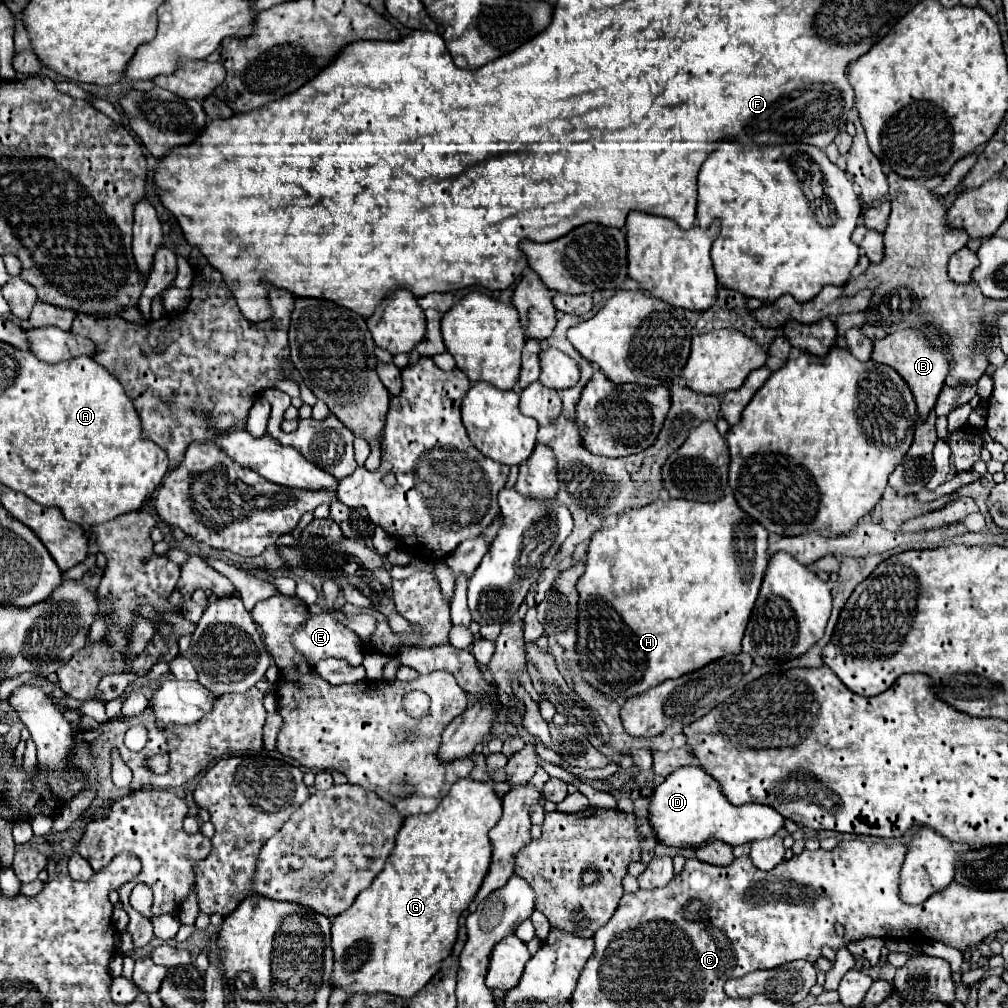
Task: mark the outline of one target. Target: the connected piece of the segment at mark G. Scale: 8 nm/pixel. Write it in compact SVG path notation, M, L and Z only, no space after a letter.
M462 778L458 782L452 784L450 792L442 798L440 806L430 812L430 814L414 814L414 816L408 816L396 836L396 846L392 850L392 854L388 856L386 860L386 866L384 870L374 878L374 882L362 890L354 904L336 916L334 924L332 924L332 950L334 950L334 972L332 972L332 986L342 986L346 990L346 994L354 994L354 992L370 992L370 994L376 994L376 992L386 992L386 994L394 994L394 996L414 996L420 988L424 988L428 984L428 980L440 970L440 962L450 956L452 952L452 946L458 938L458 920L460 920L460 914L468 908L468 904L474 900L474 896L478 894L480 886L482 886L482 880L486 878L486 872L492 864L492 842L488 838L488 832L490 828L500 820L502 816L502 798L494 792L494 784L492 782L478 782L474 778Z

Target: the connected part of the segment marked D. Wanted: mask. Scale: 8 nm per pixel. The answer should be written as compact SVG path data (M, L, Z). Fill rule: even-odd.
M682 766L656 786L650 804L650 824L658 838L668 846L698 848L710 840L722 840L730 846L738 846L774 836L780 828L784 828L784 816L776 808L758 802L734 806L722 794L720 784L710 778L702 766Z

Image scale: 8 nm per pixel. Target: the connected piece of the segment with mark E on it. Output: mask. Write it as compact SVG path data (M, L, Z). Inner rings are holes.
M328 610L314 616L308 614L306 622L294 630L292 644L310 666L324 658L344 658L350 666L360 666L364 659L364 650L354 632L334 620Z

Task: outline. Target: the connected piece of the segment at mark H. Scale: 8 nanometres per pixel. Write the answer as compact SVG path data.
M726 494L722 500L716 502L692 502L692 500L654 500L648 506L628 510L618 516L618 522L614 526L600 528L588 546L588 558L586 558L586 572L580 576L576 590L580 594L578 602L578 662L582 666L582 678L590 682L596 690L608 694L608 696L622 696L630 698L636 694L646 692L648 688L668 680L678 678L686 672L694 672L708 662L714 662L726 654L740 652L740 642L748 624L748 618L752 614L756 596L760 592L760 584L764 580L764 574L768 570L768 532L758 524L750 514L746 514L732 494Z

